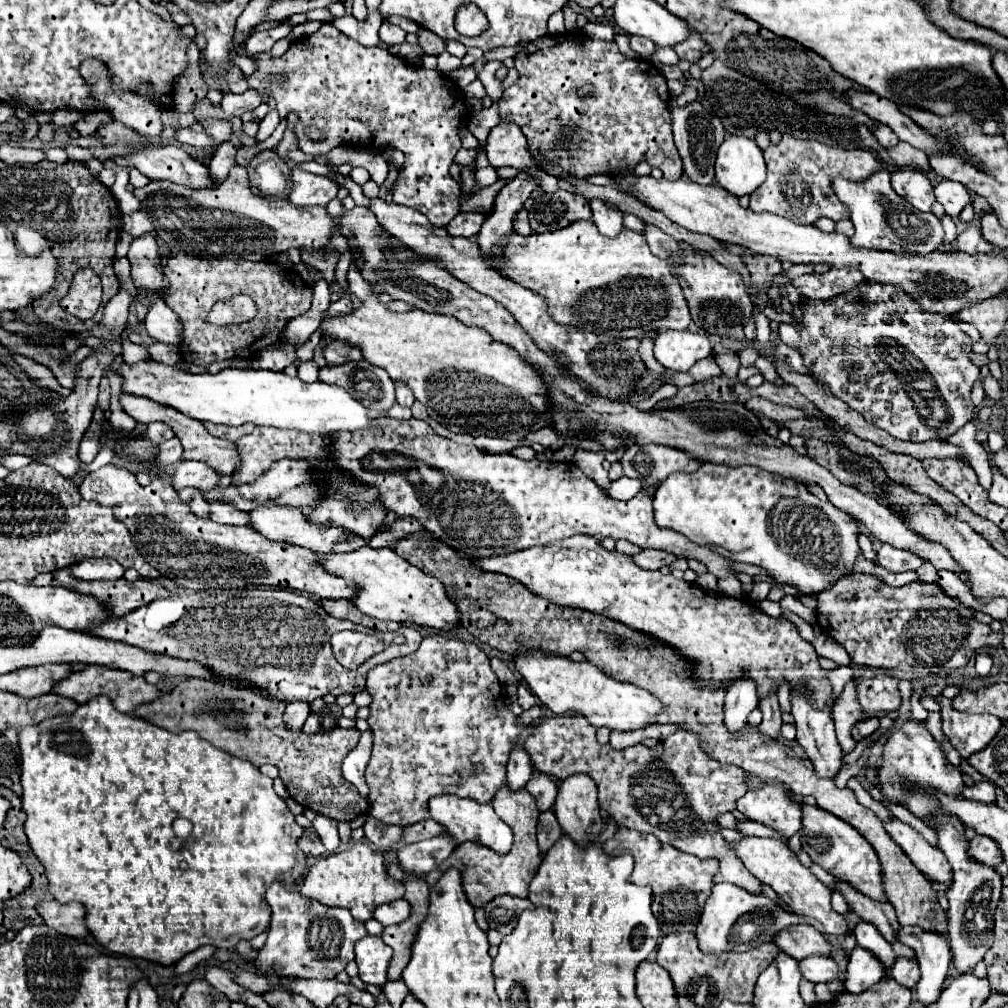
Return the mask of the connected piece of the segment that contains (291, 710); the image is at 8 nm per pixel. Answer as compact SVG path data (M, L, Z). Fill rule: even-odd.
M299 701L297 703L287 703L283 723L287 725L287 729L299 731L307 717L309 717L309 705L307 703L299 703Z

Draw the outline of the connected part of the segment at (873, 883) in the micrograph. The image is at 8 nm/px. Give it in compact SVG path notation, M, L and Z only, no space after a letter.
M801 803L801 811L803 811L801 845L803 845L803 851L809 853L813 863L827 869L827 873L831 873L833 877L839 877L839 881L847 881L849 885L855 885L859 893L865 893L871 899L885 901L887 895L883 891L881 865L879 865L879 859L875 857L873 847L867 843L867 839L859 835L857 829L853 829L849 823L819 809L817 805L811 807Z

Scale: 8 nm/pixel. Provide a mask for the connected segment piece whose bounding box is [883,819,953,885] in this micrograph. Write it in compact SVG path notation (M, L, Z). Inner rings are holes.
M889 819L883 821L885 831L891 835L891 839L907 853L907 857L913 861L913 865L931 881L951 885L951 865L947 857L943 855L941 849L931 847L919 831L915 831L911 825L899 821L899 819Z

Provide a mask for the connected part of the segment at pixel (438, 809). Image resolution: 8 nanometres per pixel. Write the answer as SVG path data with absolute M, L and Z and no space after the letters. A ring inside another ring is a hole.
M439 795L429 801L429 813L431 819L441 823L445 827L445 835L451 835L455 841L455 847L459 847L465 841L479 843L483 847L495 849L495 853L509 853L513 845L513 833L511 829L497 817L493 807L489 803L477 803L473 799L461 799L457 795Z

